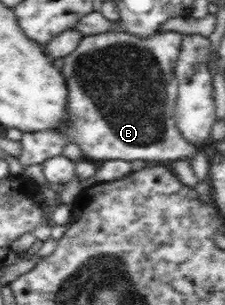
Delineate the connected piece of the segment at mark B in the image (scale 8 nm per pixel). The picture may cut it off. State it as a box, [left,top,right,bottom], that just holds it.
[19,31,198,167]

